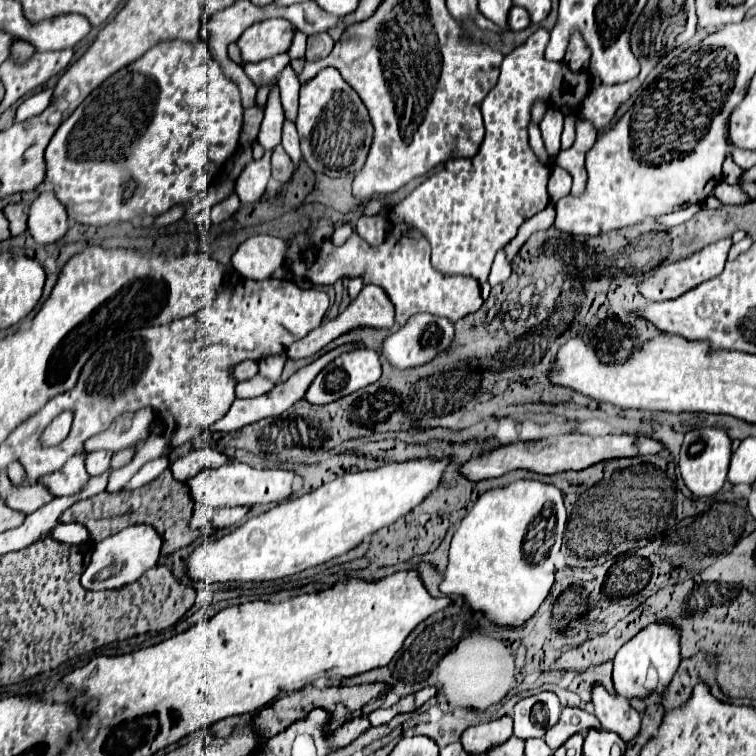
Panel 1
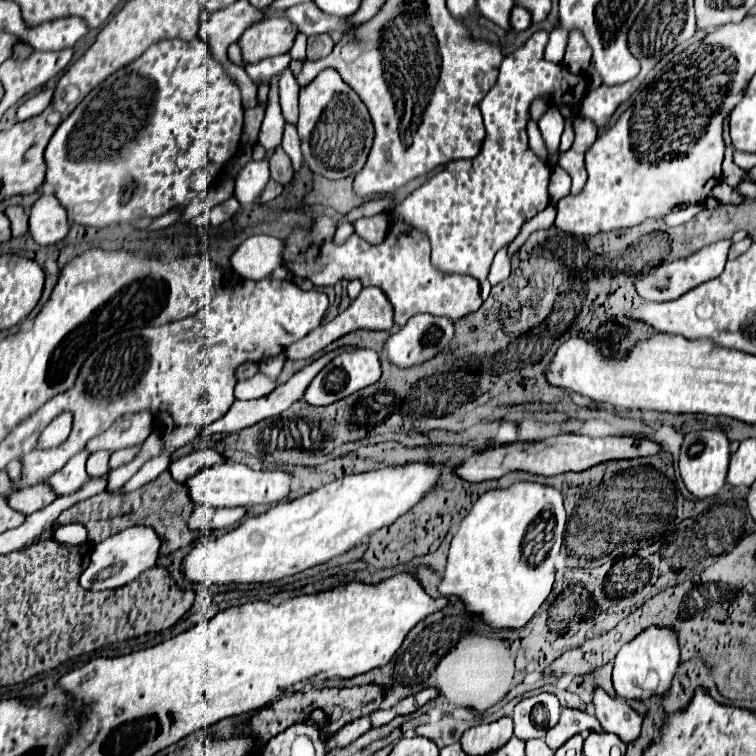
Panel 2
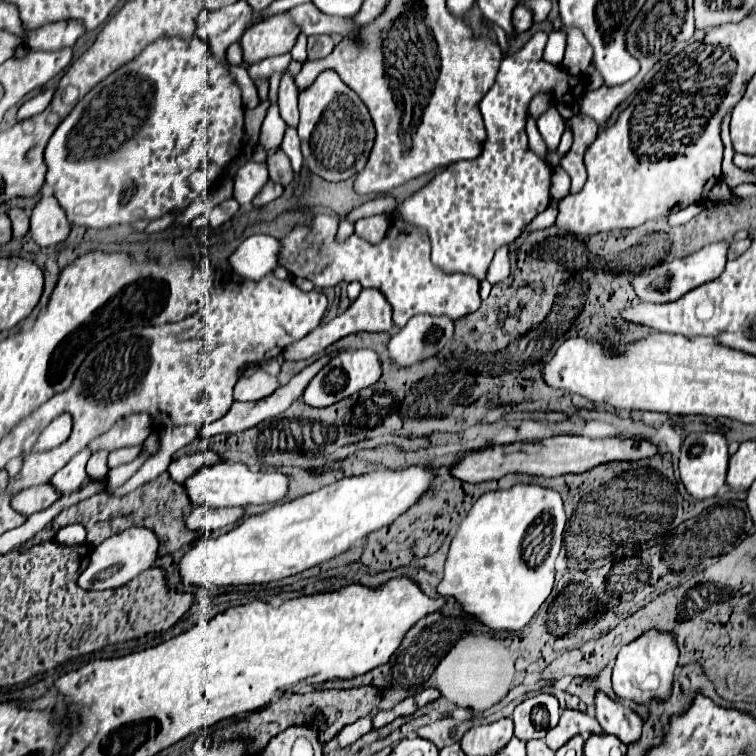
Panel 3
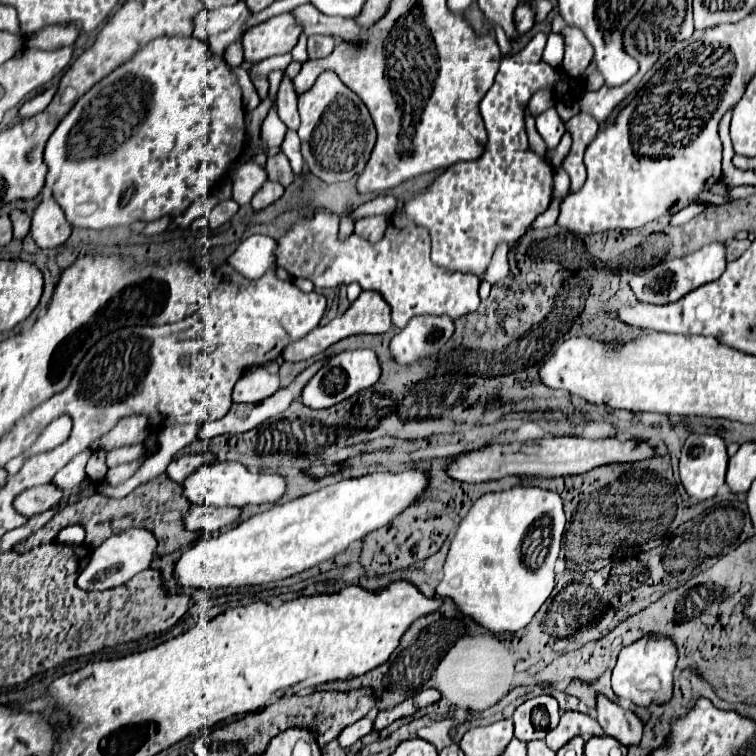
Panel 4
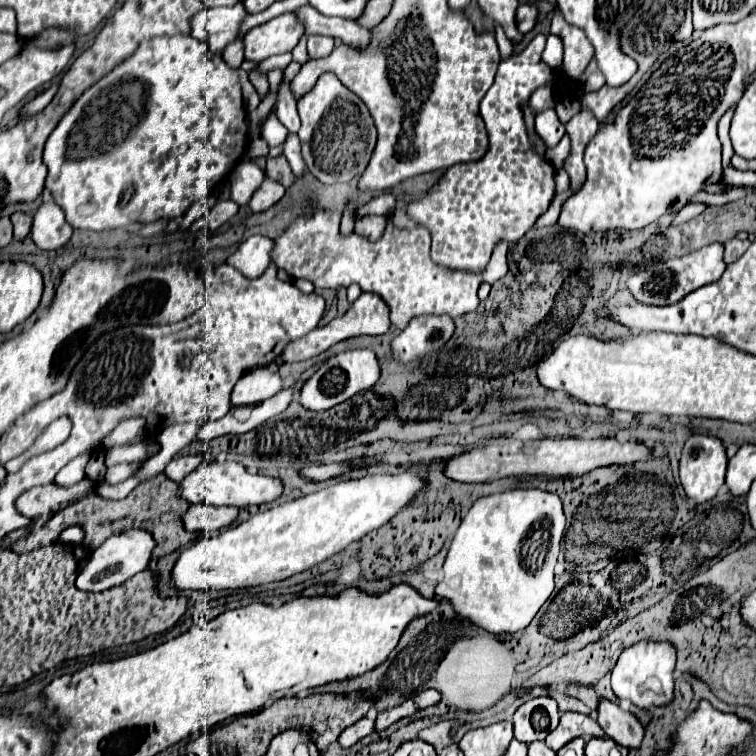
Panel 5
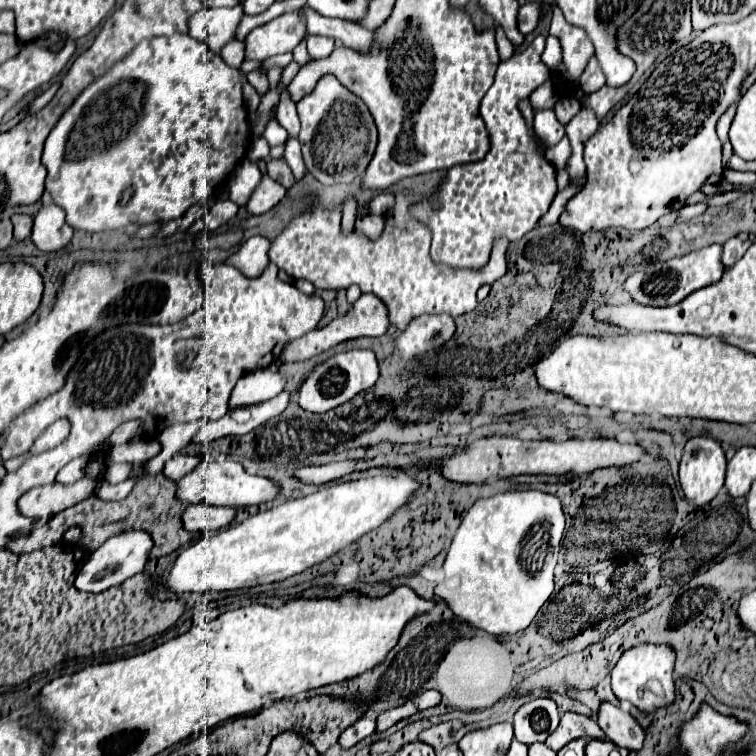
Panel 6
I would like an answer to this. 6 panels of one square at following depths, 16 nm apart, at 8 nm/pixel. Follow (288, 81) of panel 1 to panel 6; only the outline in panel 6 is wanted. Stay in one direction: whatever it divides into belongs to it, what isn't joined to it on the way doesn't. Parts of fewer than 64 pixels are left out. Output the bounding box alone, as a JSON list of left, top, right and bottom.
[276,88,300,138]

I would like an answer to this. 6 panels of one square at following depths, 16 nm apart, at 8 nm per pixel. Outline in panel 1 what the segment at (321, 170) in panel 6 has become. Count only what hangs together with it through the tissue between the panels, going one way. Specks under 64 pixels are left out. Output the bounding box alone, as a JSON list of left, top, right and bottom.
[298,68,372,178]

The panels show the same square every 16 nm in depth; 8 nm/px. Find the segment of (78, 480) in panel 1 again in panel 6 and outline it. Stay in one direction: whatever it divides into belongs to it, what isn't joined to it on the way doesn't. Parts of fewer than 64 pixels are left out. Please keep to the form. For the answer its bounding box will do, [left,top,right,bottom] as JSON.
[56,460,84,484]

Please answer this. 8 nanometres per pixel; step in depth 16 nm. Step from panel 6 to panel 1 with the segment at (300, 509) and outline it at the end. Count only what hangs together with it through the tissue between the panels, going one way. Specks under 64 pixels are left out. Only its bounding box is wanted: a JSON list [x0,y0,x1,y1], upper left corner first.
[184,458,448,584]

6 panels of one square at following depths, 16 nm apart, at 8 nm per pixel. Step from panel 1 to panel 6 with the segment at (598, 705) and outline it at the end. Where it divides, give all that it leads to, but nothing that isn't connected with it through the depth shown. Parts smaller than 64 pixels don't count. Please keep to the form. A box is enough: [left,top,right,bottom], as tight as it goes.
[598,704,644,752]

